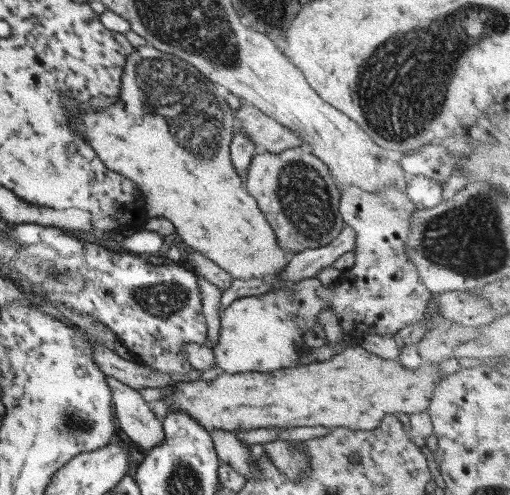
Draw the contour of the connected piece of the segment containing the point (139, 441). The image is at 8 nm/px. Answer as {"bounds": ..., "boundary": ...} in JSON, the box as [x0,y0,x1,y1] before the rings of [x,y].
{"bounds":[105,376,164,450],"boundary":[[[108,376],[105,382],[111,389],[115,420],[133,444],[147,450],[164,441],[162,418],[158,418],[138,390]]]}

